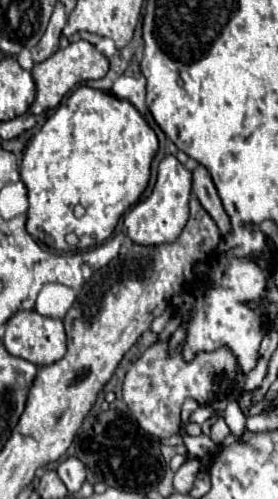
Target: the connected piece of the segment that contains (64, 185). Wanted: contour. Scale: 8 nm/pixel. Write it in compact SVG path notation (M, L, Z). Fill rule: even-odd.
M79 86L25 148L21 180L29 196L27 232L49 248L65 252L65 234L69 232L79 236L79 250L101 244L113 234L125 210L145 192L157 148L157 134L131 102L111 92ZM77 204L85 208L81 218L73 216Z

